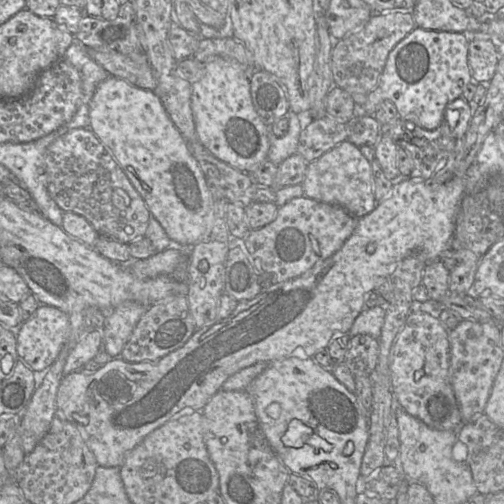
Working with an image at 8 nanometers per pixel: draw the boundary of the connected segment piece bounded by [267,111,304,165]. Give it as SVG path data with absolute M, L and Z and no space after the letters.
M292 111L288 113L289 128L283 137L276 137L270 141L267 160L280 165L285 159L297 153L297 146L301 130L304 126L304 116Z

